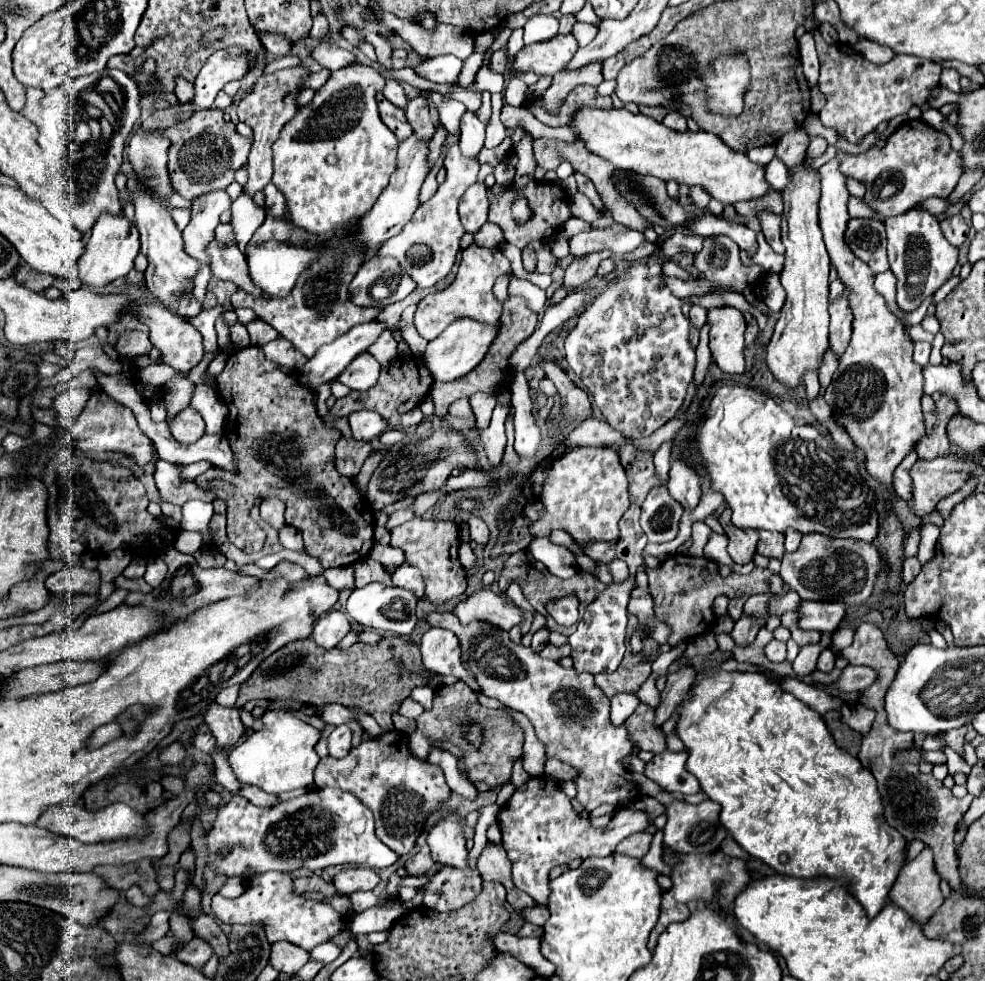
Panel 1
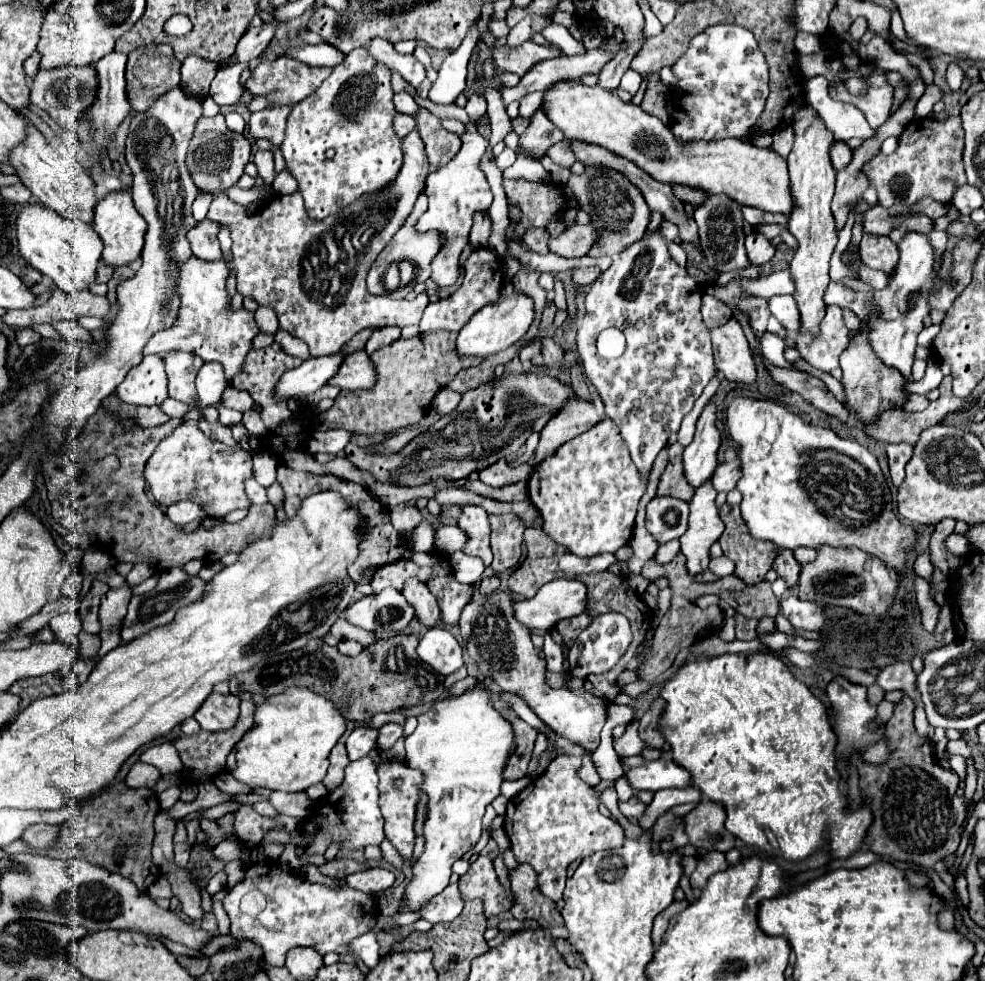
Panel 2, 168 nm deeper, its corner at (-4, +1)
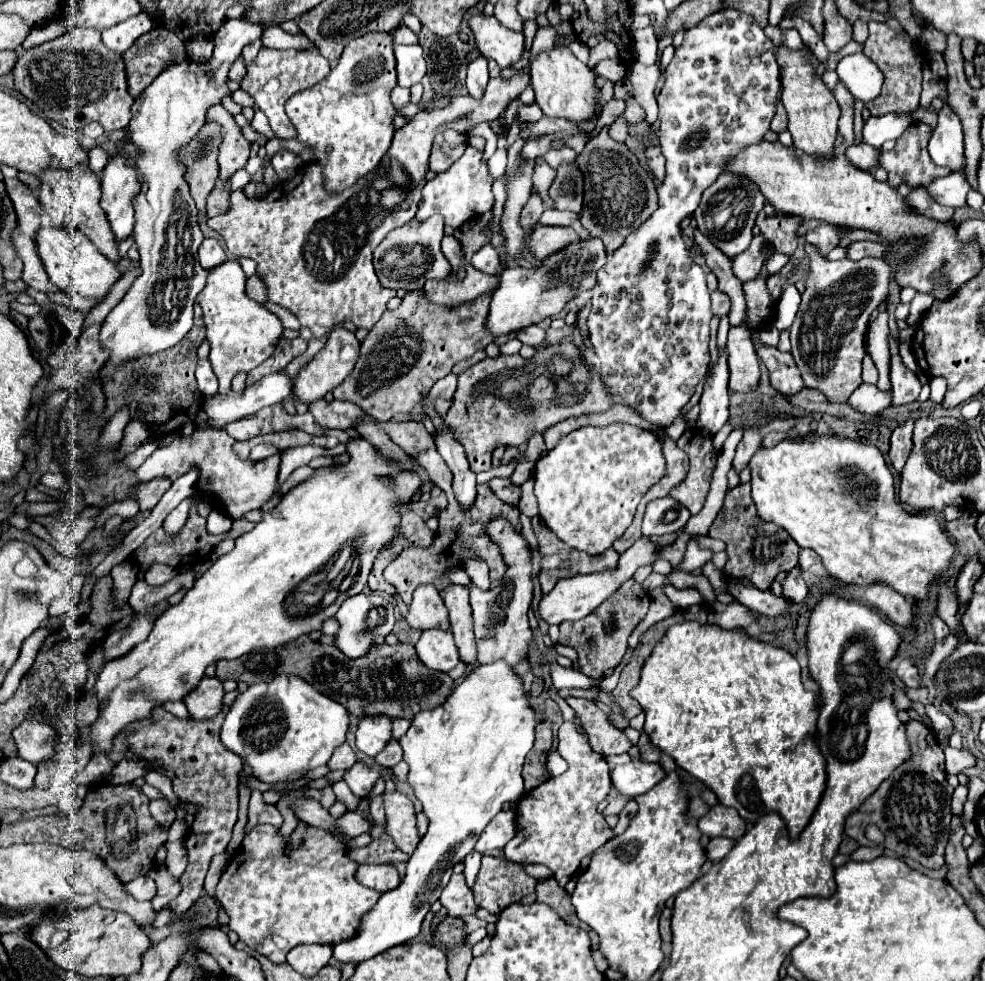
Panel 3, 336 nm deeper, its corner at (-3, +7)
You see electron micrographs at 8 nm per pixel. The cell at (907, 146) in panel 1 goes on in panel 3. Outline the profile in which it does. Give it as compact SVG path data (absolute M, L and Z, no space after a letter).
M914 122L906 132L896 140L892 152L880 154L880 166L888 172L888 184L896 188L898 184L906 186L928 186L938 176L948 176L950 168L936 166L928 156L928 140L932 128L922 122Z

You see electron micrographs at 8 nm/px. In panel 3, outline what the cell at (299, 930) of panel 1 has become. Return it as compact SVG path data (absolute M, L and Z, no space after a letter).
M260 824L244 836L242 848L234 852L230 864L220 876L220 882L216 886L216 900L220 900L230 918L228 928L234 930L240 936L240 940L252 950L280 964L286 960L288 950L292 950L298 944L336 946L340 942L356 938L362 916L370 912L380 898L376 890L364 888L354 880L356 868L358 864L346 856L344 844L340 844L332 834L324 830L310 826L304 838L304 846L292 848L288 844L288 838L282 838L278 834L276 826Z

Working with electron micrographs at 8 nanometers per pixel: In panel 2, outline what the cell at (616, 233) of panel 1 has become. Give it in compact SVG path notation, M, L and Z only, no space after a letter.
M573 226L567 228L557 238L549 238L549 252L563 258L585 256L587 250L597 242L597 232L593 226Z

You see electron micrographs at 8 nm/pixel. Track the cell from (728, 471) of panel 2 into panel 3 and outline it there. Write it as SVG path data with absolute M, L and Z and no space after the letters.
M746 430L744 438L740 440L738 448L736 448L736 456L732 460L732 470L742 472L748 466L748 460L752 458L752 454L756 452L756 448L762 444L762 436L758 434L758 430Z

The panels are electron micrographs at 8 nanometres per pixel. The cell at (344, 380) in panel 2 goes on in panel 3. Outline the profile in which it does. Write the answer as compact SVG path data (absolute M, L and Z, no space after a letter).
M334 328L328 336L328 342L324 346L324 350L320 354L314 356L314 360L310 360L302 370L300 374L296 376L296 392L294 396L300 400L300 402L314 402L314 400L320 400L326 392L332 392L336 386L340 386L352 372L356 360L360 356L360 342L356 340L354 332L346 330L346 328Z

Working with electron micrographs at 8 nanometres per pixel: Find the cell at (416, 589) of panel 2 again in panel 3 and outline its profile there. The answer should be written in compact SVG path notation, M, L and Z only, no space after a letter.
M422 584L414 590L412 604L408 606L406 622L412 628L428 630L428 628L442 628L448 630L448 610L436 590L434 584Z

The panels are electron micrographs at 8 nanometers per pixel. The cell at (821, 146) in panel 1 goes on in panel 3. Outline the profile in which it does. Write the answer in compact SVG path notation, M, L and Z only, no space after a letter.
M852 144L852 146L846 148L844 154L854 166L858 166L862 170L872 170L872 168L878 166L880 152L876 148L872 148L872 146L868 146L868 144L858 144L858 146Z

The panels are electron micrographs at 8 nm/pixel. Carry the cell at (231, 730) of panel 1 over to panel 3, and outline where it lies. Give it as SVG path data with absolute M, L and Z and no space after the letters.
M204 676L186 698L184 704L190 712L190 718L194 720L208 720L216 714L222 712L222 698L224 698L224 688L218 678Z

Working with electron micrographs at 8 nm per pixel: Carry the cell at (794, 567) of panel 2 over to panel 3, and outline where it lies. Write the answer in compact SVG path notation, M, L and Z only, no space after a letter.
M794 566L792 570L786 572L786 578L782 580L782 594L792 600L792 602L802 602L808 594L806 582L802 578L802 568Z

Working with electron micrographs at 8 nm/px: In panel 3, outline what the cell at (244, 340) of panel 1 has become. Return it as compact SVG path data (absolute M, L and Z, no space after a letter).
M226 260L208 270L206 286L196 296L196 302L202 306L204 312L206 340L210 344L210 364L214 368L214 374L218 376L218 394L222 396L230 394L230 382L236 374L250 372L272 354L276 340L284 330L280 320L272 312L246 296L244 288L246 276L238 260Z

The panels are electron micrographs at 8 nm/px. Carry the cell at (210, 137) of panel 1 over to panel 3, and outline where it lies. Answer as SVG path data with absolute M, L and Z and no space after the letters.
M220 104L208 108L206 112L208 122L216 122L222 126L222 142L218 152L218 168L220 168L220 180L228 180L234 172L246 166L250 156L250 142L242 136L238 124L234 122L232 114L224 110Z

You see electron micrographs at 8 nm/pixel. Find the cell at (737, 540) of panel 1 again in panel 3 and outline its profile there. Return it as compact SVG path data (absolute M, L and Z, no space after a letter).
M740 484L734 490L728 490L724 506L710 526L708 536L720 538L726 544L728 562L724 574L728 578L748 578L758 590L768 590L778 572L798 564L800 546L782 528L764 524L764 520L756 516L756 508L750 498L750 484Z

